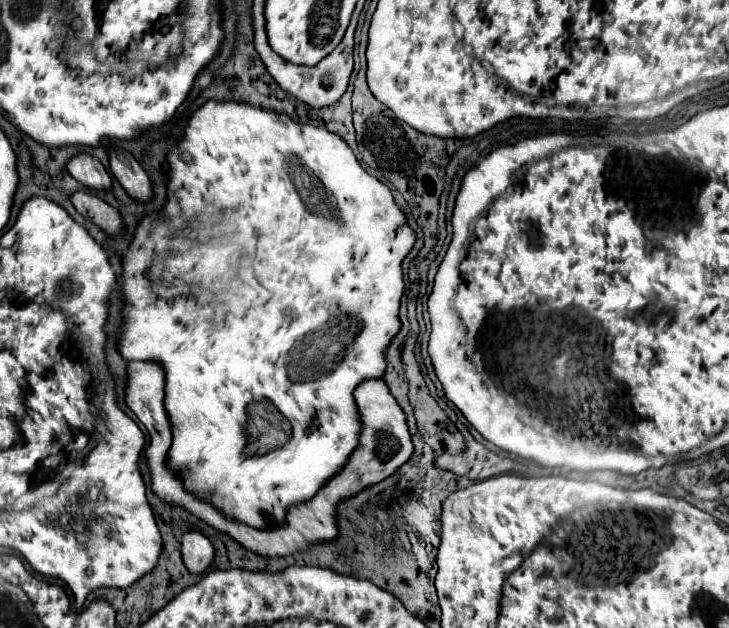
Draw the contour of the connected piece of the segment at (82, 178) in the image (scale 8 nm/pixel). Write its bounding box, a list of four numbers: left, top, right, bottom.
[66,154,112,190]

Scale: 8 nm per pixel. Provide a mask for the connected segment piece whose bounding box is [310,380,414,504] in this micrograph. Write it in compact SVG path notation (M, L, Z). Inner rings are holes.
M366 380L364 384L360 384L360 388L356 388L354 396L356 396L356 402L360 404L360 418L362 418L360 448L354 452L352 462L346 464L344 472L332 478L322 488L322 492L318 492L318 496L310 500L310 504L340 504L356 496L364 488L378 484L386 480L388 476L392 476L414 454L414 444L412 444L410 430L408 430L406 414L382 380Z

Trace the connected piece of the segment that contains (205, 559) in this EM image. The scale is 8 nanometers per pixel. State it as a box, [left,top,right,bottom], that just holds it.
[180,532,214,574]

